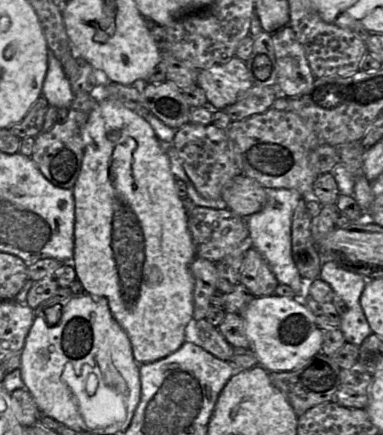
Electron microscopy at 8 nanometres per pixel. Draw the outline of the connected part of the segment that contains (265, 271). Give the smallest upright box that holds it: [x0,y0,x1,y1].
[239,246,279,297]

